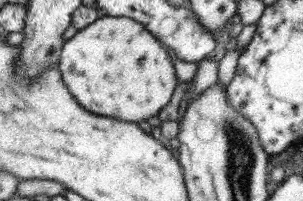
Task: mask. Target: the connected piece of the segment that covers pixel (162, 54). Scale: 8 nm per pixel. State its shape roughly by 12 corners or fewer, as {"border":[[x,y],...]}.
{"border":[[96,19],[62,44],[87,112],[138,123],[178,84],[139,22]]}

